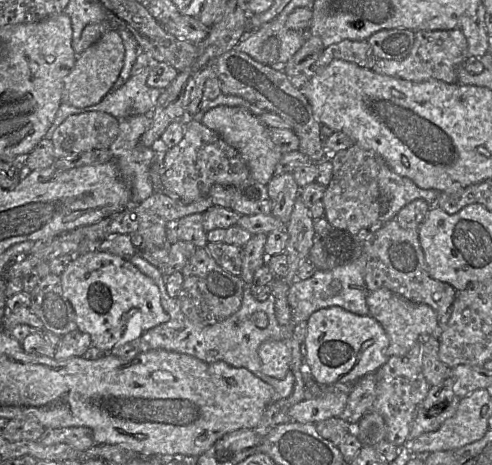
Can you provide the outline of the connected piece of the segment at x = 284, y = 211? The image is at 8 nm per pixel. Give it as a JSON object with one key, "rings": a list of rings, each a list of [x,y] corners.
{"rings":[[[289,172],[273,176],[266,186],[272,204],[271,214],[286,225],[301,188]]]}

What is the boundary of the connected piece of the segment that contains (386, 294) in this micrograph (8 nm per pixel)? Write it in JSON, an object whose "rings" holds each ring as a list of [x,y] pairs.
{"rings":[[[386,288],[369,291],[366,298],[369,314],[378,321],[389,338],[387,357],[405,355],[438,326],[438,316],[428,305],[414,303]]]}

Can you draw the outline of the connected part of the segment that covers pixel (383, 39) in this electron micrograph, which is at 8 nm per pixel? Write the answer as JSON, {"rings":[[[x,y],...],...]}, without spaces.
{"rings":[[[409,29],[380,30],[366,41],[377,60],[402,60],[413,47],[414,32]]]}

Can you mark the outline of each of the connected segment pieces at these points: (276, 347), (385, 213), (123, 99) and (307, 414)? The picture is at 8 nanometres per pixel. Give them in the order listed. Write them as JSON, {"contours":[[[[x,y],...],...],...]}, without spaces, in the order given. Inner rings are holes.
{"contours":[[[[267,340],[258,350],[262,372],[276,379],[284,379],[290,370],[292,354],[283,340]]],[[[376,156],[378,188],[380,193],[381,218],[383,222],[394,219],[397,213],[410,202],[423,199],[435,205],[440,192],[419,188],[412,180],[395,173],[386,162]]],[[[150,65],[131,75],[118,89],[109,92],[98,104],[84,108],[77,114],[103,112],[112,115],[118,120],[134,115],[145,115],[151,118],[151,111],[162,92],[162,89],[146,85],[150,72]]],[[[332,389],[317,396],[309,396],[294,405],[289,415],[291,421],[317,424],[323,420],[339,417],[348,400],[346,389]]]]}

